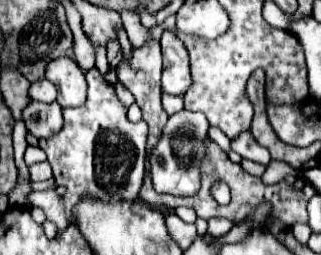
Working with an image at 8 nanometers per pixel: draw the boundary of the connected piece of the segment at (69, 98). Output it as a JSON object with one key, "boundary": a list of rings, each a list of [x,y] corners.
{"boundary":[[[57,58],[47,64],[45,78],[57,88],[57,102],[67,106],[81,106],[87,100],[85,72],[71,58]]]}

